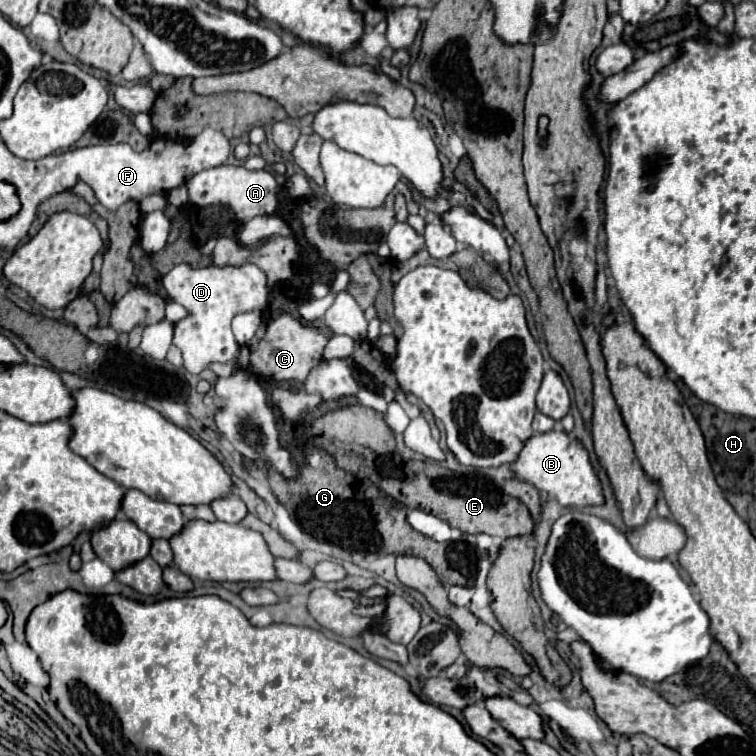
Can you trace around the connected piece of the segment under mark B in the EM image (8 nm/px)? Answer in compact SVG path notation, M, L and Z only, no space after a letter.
M565 430L535 434L529 438L529 444L525 444L513 466L521 480L533 484L539 492L551 494L561 506L585 508L605 504L601 482L595 468L591 466L589 452L581 440L573 440Z

